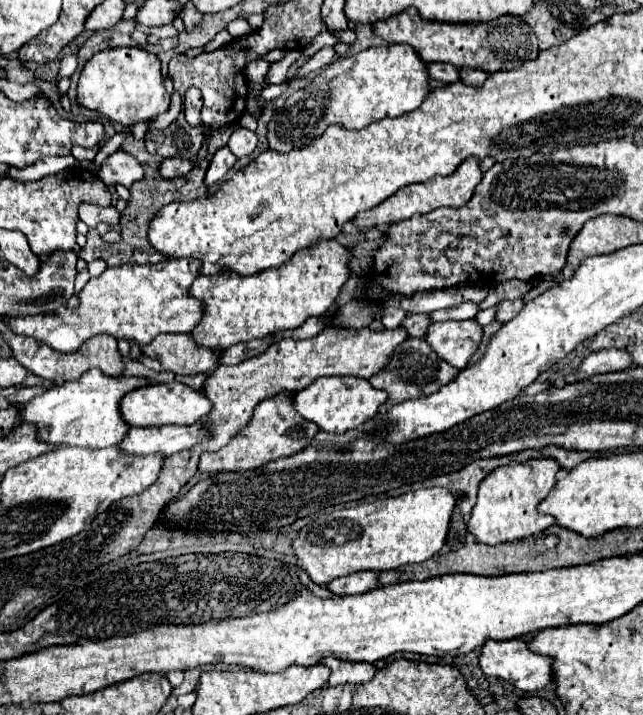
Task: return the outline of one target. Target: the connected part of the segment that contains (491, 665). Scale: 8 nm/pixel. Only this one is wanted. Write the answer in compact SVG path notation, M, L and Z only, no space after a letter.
M507 640L507 642L487 642L487 646L481 648L479 666L483 674L501 678L509 684L513 684L521 692L537 692L543 690L553 682L553 658L541 656L529 650L529 644L525 640Z

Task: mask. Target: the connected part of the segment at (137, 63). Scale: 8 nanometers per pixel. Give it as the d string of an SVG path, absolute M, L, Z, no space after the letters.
M117 46L97 52L81 72L77 100L85 108L123 126L153 120L169 110L169 94L163 86L161 62L155 54L137 46Z

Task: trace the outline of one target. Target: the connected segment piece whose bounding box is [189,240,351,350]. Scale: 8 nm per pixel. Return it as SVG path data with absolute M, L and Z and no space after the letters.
M337 240L327 242L315 242L313 250L299 250L297 256L283 262L279 268L263 270L263 274L253 274L251 278L239 278L237 274L219 274L219 278L203 278L197 276L197 280L191 284L189 294L203 302L203 318L193 328L191 336L195 338L195 344L201 348L229 348L239 342L263 338L267 334L275 334L279 330L289 330L301 326L311 316L321 316L331 308L335 302L339 288L349 278L347 260L351 258L351 252L341 246Z

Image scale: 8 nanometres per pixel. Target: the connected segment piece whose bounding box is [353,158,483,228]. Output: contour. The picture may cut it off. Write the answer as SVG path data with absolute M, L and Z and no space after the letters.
M467 158L467 162L463 162L459 170L455 170L455 174L447 178L431 178L431 182L421 182L419 186L405 186L403 190L399 190L399 194L395 194L395 198L387 198L387 202L383 202L381 206L375 206L367 212L357 214L353 222L359 228L373 228L379 224L403 222L403 220L409 220L413 214L427 214L437 208L461 208L471 200L481 178L483 178L483 172L479 168L479 158Z

